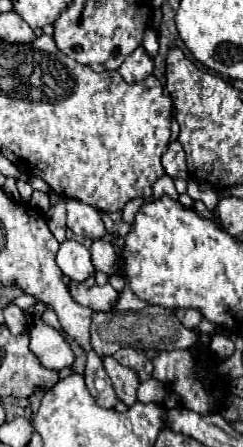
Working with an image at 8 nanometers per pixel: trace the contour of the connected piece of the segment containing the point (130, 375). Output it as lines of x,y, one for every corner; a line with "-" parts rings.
113,357
103,359
103,367
105,367
107,375
113,381
113,389
117,393
117,397
127,407
131,407
137,401
137,387
139,387
139,375
137,375
137,371
117,363

